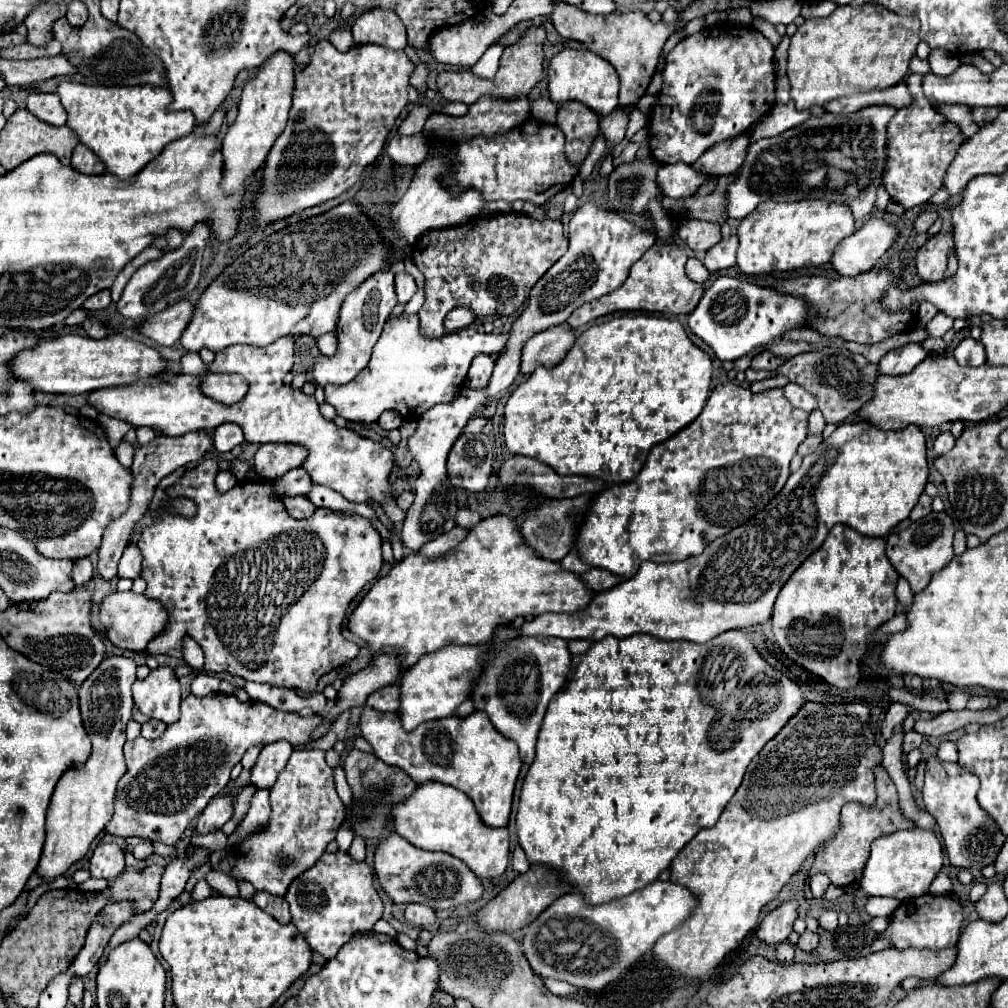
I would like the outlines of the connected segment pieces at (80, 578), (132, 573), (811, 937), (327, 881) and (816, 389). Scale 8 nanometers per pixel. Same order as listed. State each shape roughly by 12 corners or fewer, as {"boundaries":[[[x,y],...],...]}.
{"boundaries":[[[76,560],[72,582],[80,588],[88,582],[88,564]],[[128,544],[120,558],[118,576],[138,578],[142,560],[136,544]],[[804,932],[798,948],[802,952],[814,952],[820,936]],[[340,850],[284,898],[310,948],[332,960],[372,932],[372,868]],[[846,348],[790,358],[780,374],[840,424],[872,400],[878,364]]]}

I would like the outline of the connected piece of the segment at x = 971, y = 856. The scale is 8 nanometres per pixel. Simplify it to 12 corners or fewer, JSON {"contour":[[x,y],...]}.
{"contour":[[926,762],[922,790],[950,864],[994,864],[1004,832],[958,764]]}

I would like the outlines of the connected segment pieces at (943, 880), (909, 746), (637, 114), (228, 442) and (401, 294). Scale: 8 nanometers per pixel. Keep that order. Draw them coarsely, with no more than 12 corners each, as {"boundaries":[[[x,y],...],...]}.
{"boundaries":[[[940,872],[933,880],[929,893],[935,896],[953,891],[950,878]],[[914,731],[905,732],[902,751],[908,754],[921,746],[924,736]],[[634,105],[626,136],[628,142],[646,125],[646,117]],[[222,424],[214,430],[214,448],[230,452],[244,442],[242,428]],[[406,272],[396,274],[398,302],[406,304],[416,292],[416,282]]]}

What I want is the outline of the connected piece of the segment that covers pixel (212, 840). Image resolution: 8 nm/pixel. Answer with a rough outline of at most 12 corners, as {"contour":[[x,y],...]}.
{"contour":[[221,830],[210,834],[196,834],[192,842],[208,846],[212,851],[223,850],[228,837]]}

